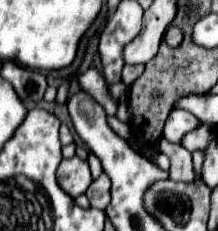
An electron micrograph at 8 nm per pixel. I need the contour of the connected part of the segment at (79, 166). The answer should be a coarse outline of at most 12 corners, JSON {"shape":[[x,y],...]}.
{"shape":[[80,157],[62,159],[58,185],[70,197],[86,193],[92,175]]}

